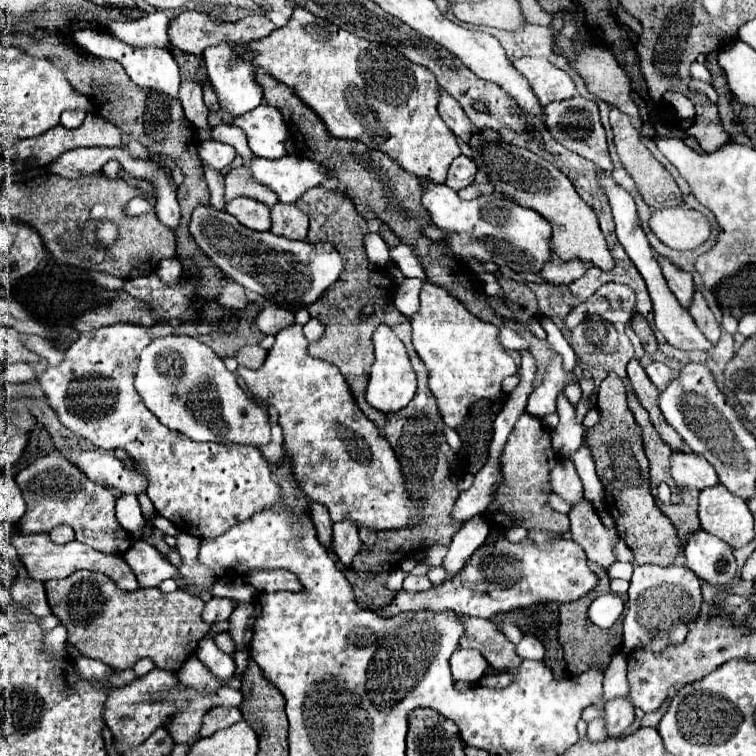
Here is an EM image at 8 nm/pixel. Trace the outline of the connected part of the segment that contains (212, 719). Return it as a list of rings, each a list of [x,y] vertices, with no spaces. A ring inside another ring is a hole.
[[[215,707],[203,717],[201,738],[210,737],[223,727],[239,723],[241,719],[243,719],[243,715],[241,715],[241,709],[237,709],[237,707]]]

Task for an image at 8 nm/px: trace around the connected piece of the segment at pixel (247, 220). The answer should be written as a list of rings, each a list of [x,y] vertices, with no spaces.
[[[237,197],[227,203],[225,211],[237,217],[239,223],[243,223],[249,229],[255,229],[255,231],[271,229],[271,209],[261,201],[255,201],[249,197]]]

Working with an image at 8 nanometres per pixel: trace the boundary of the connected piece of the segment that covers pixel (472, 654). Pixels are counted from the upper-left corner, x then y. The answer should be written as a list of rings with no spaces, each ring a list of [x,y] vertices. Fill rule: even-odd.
[[[459,649],[451,655],[451,675],[455,681],[475,683],[487,669],[485,657],[475,649]]]

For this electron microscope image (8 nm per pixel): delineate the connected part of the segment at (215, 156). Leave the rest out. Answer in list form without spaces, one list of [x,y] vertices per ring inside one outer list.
[[[209,139],[209,141],[203,141],[199,145],[197,155],[199,155],[203,165],[221,171],[221,169],[229,167],[231,161],[235,159],[235,149],[231,145],[225,145],[225,143],[219,143],[215,139]]]

